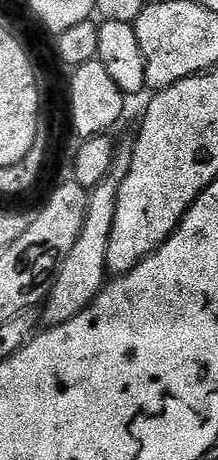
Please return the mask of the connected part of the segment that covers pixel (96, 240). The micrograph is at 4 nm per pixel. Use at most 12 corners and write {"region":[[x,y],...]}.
{"region":[[132,150],[89,188],[84,228],[44,297],[47,326],[105,286],[116,199]]}

